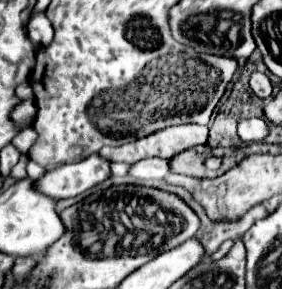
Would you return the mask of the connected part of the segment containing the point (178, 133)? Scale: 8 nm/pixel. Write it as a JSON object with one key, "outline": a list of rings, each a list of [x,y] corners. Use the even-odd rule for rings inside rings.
{"outline":[[[186,123],[186,125],[174,125],[162,131],[156,131],[148,137],[136,139],[134,143],[122,145],[122,147],[102,147],[100,155],[108,161],[124,161],[134,163],[144,157],[164,157],[170,159],[170,155],[176,155],[178,151],[204,145],[208,139],[208,127]]]}

